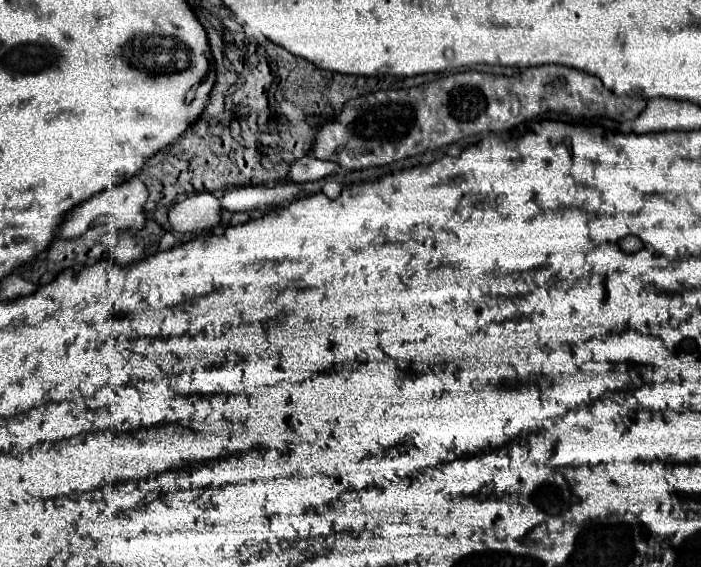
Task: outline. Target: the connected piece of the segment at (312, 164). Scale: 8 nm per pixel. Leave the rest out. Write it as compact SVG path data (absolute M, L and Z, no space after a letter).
M306 155L306 157L302 157L290 165L290 173L286 175L286 181L292 181L292 183L318 181L318 179L334 173L336 167L338 165L334 165L330 161L320 161L312 155Z

